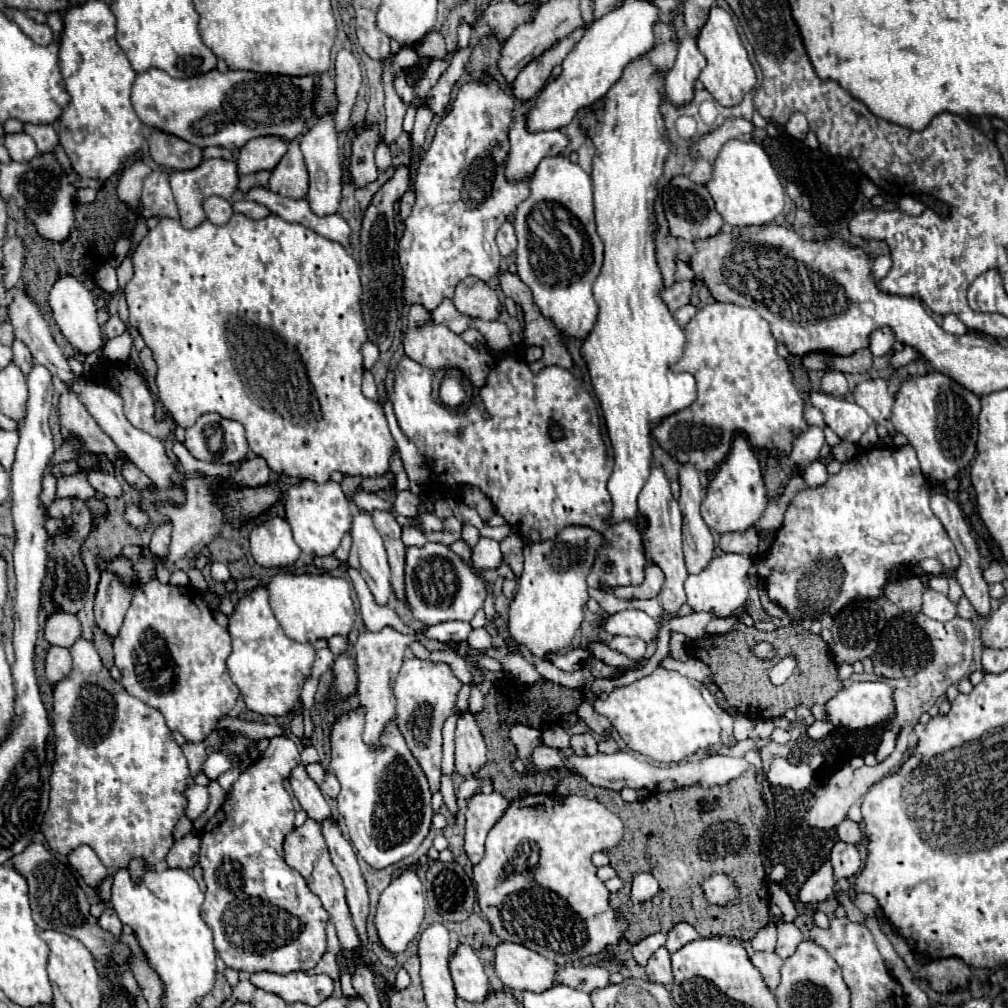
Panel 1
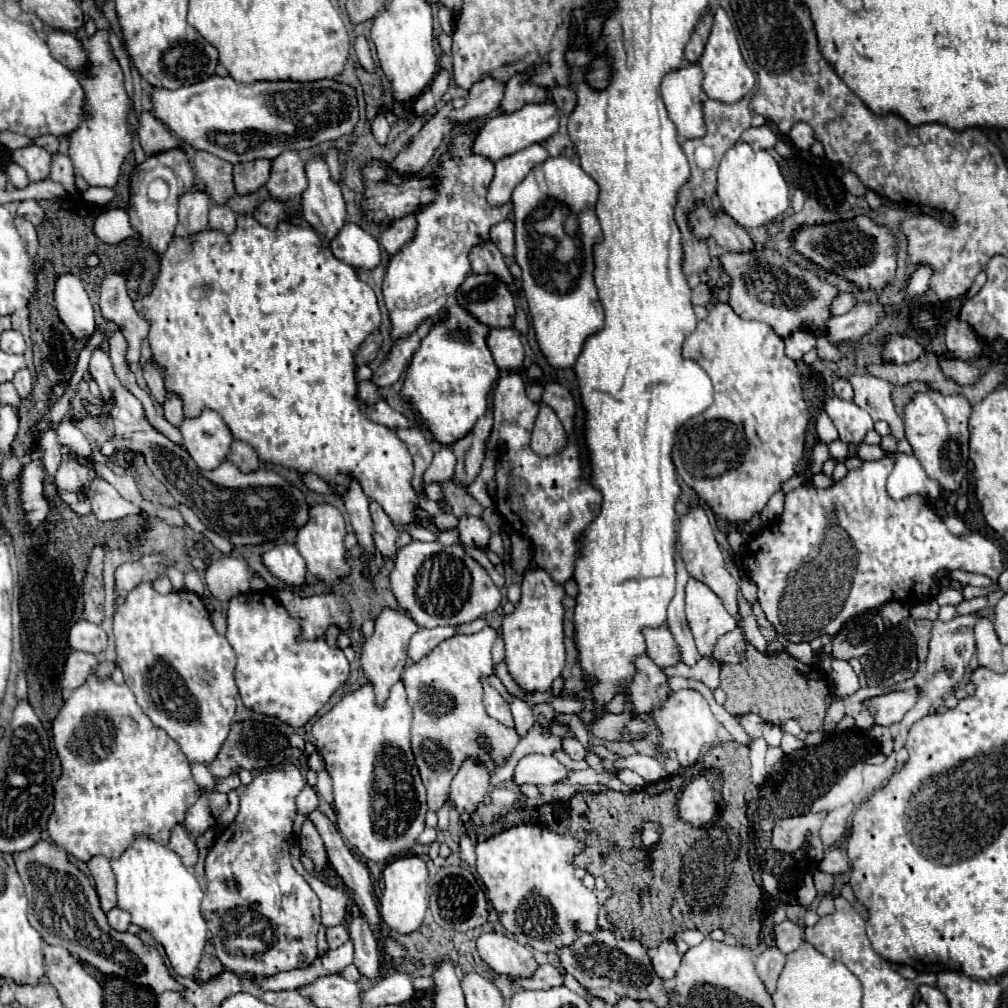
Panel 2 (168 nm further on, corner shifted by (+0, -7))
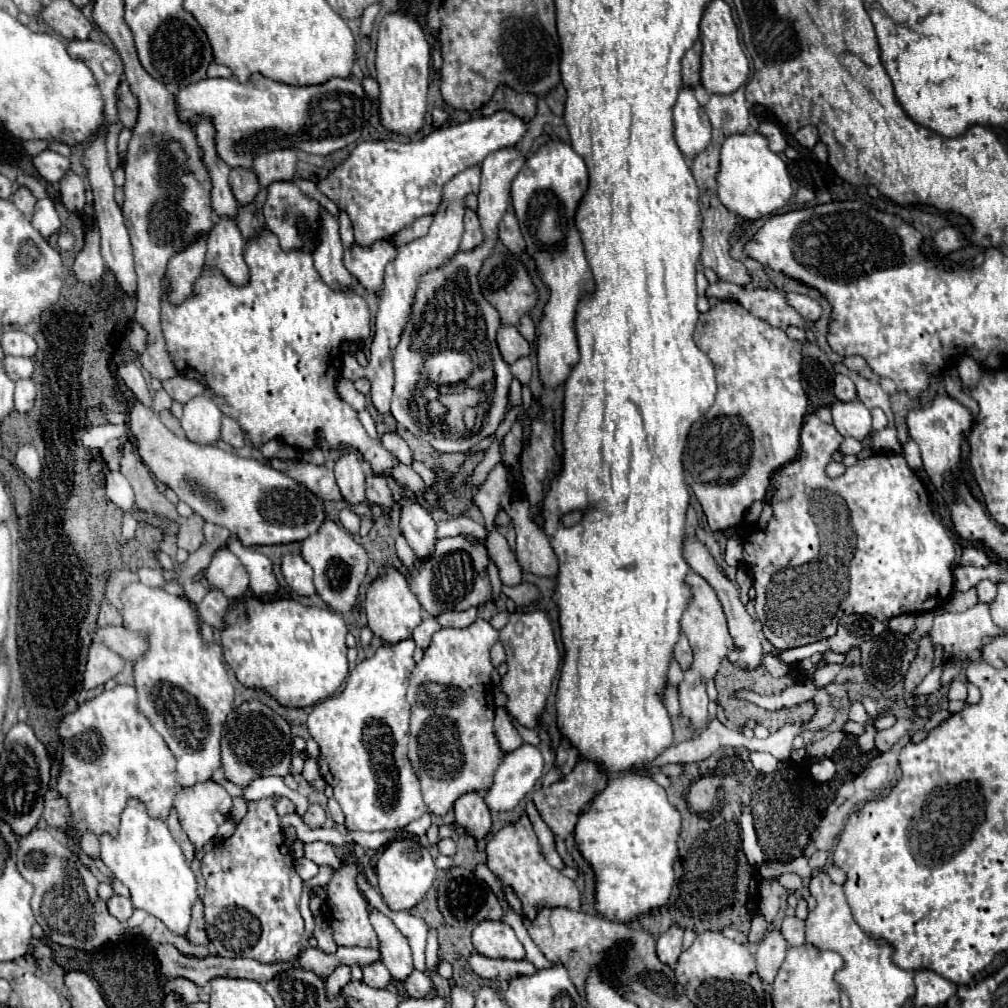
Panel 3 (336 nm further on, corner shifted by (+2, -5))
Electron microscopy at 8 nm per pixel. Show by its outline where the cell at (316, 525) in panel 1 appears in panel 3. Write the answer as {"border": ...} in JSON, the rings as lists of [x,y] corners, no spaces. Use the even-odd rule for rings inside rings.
{"border":[[[325,519],[317,533],[301,541],[301,557],[313,567],[315,571],[315,589],[319,597],[333,607],[337,613],[349,613],[357,605],[359,585],[367,571],[367,553],[359,547],[359,543],[335,521]]]}

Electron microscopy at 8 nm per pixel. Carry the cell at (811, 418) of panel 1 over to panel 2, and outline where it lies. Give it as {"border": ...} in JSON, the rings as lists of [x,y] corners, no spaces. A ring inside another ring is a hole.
{"border":[[[821,411],[821,415],[817,417],[817,435],[819,435],[819,439],[823,441],[823,443],[833,443],[839,435],[837,435],[837,429],[835,429],[835,425],[831,423],[831,419],[829,419],[829,415],[825,413],[825,411]]]}

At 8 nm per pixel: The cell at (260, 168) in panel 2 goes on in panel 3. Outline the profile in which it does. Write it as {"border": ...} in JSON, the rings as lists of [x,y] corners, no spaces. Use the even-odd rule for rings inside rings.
{"border":[[[243,167],[231,169],[229,183],[231,183],[233,195],[239,203],[251,203],[259,191],[259,181],[257,181],[257,175],[253,169],[243,169]]]}

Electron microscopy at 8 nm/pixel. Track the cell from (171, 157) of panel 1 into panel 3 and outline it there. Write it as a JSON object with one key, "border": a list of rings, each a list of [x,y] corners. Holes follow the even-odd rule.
{"border":[[[123,81],[123,83],[119,85],[117,95],[119,95],[119,99],[117,99],[119,119],[121,119],[121,123],[123,123],[127,129],[133,129],[135,123],[137,123],[137,107],[139,107],[137,97],[129,91],[127,81]]]}

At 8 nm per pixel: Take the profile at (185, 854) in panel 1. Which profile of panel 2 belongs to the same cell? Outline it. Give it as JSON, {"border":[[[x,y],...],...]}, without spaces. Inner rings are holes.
{"border":[[[175,825],[171,829],[171,841],[169,841],[169,847],[175,849],[175,853],[179,853],[183,857],[183,865],[187,867],[193,867],[195,861],[197,861],[197,855],[199,855],[199,849],[195,845],[195,841],[189,837],[189,833],[185,831],[183,825]]]}

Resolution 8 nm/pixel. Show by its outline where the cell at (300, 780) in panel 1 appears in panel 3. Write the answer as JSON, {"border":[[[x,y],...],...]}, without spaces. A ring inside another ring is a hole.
{"border":[[[369,905],[369,921],[379,937],[379,951],[381,951],[381,961],[393,975],[393,979],[403,981],[409,977],[413,971],[413,961],[411,961],[411,947],[403,933],[395,927],[395,923],[379,913],[373,905]]]}

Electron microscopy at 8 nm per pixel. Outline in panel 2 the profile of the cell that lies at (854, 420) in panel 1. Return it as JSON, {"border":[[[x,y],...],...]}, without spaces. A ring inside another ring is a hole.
{"border":[[[831,397],[825,401],[825,411],[831,417],[833,425],[839,431],[839,439],[845,443],[859,445],[867,431],[873,429],[873,419],[853,401],[843,401],[839,397]]]}

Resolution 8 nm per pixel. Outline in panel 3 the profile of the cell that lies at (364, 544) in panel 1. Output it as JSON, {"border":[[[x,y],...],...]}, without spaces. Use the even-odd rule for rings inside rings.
{"border":[[[345,451],[335,463],[335,479],[347,505],[365,501],[365,473],[363,461],[357,451]]]}

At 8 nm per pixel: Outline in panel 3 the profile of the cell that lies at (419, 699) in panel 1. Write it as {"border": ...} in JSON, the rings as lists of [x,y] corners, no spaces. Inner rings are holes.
{"border":[[[477,619],[473,625],[469,625],[469,629],[441,629],[433,635],[429,647],[425,649],[425,655],[421,659],[421,663],[415,665],[411,677],[409,677],[409,689],[407,689],[407,701],[411,705],[411,737],[409,737],[409,759],[411,759],[411,765],[421,781],[421,791],[423,791],[423,801],[425,805],[429,807],[429,811],[433,815],[445,815],[455,799],[467,791],[487,791],[491,785],[493,785],[493,775],[497,771],[497,767],[503,763],[505,759],[505,751],[499,747],[499,741],[495,737],[495,731],[493,731],[493,719],[495,719],[495,703],[493,703],[493,687],[491,687],[491,671],[493,671],[493,665],[489,661],[489,649],[497,643],[499,639],[499,633],[485,621],[485,619]]]}

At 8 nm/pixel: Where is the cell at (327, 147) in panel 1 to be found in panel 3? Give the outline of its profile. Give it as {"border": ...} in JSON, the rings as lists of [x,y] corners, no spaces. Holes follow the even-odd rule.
{"border":[[[321,207],[321,235],[313,251],[315,269],[321,279],[333,289],[345,289],[353,285],[351,273],[343,265],[343,245],[339,237],[339,221],[325,207]]]}

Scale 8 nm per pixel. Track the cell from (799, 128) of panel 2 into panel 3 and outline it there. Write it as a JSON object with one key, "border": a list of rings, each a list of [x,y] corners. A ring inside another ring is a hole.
{"border":[[[805,125],[805,127],[801,127],[801,129],[795,133],[795,139],[797,139],[803,147],[813,149],[815,143],[817,143],[817,129],[815,129],[813,125]]]}

